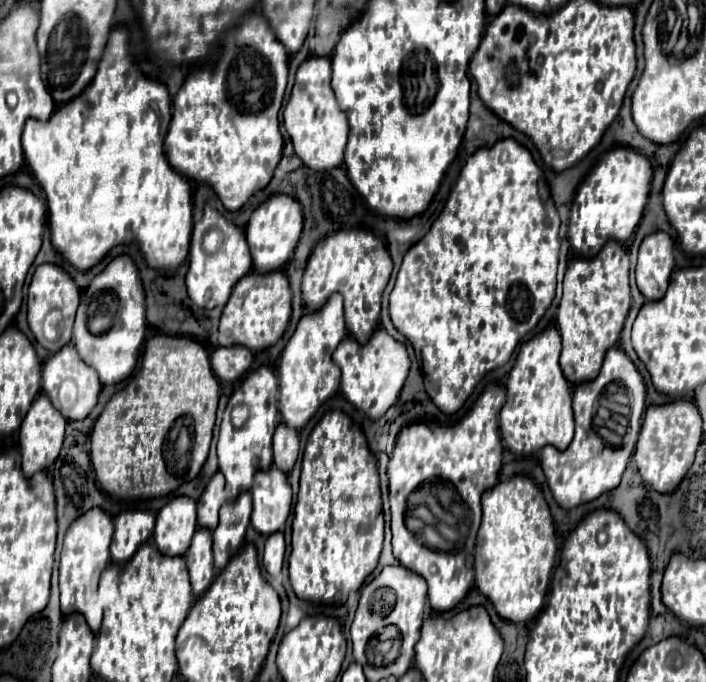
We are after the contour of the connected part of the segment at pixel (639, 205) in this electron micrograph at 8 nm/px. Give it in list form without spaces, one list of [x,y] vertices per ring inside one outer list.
[[[630,148],[610,150],[604,160],[592,170],[592,174],[582,182],[574,196],[568,222],[568,238],[572,248],[580,256],[592,258],[608,240],[626,242],[634,234],[642,218],[650,193],[650,182],[652,166],[640,152],[634,152]]]

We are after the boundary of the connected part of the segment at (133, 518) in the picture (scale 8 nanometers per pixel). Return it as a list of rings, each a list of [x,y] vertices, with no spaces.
[[[122,512],[114,518],[114,540],[110,546],[114,564],[128,562],[136,550],[150,540],[154,518],[152,512]]]

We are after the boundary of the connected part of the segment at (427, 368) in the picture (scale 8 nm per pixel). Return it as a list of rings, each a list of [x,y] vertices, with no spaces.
[[[506,138],[506,140],[496,142],[492,148],[480,148],[476,154],[470,156],[466,166],[462,168],[460,178],[458,178],[456,186],[452,188],[450,198],[448,198],[442,214],[438,216],[438,220],[432,224],[430,232],[418,244],[414,244],[404,256],[404,262],[402,262],[398,278],[396,278],[396,286],[390,294],[390,318],[392,318],[394,328],[402,336],[406,336],[408,342],[414,346],[414,352],[418,352],[424,380],[426,380],[424,382],[426,392],[444,414],[456,414],[464,406],[468,396],[474,392],[474,388],[482,380],[482,376],[494,368],[504,366],[510,360],[518,342],[538,324],[538,320],[544,316],[544,312],[548,310],[548,306],[554,300],[556,268],[558,268],[558,252],[560,252],[560,238],[558,238],[560,216],[556,212],[552,198],[548,198],[548,200],[540,198],[540,194],[538,194],[538,180],[540,178],[542,178],[542,170],[532,160],[532,154],[524,146],[520,146],[516,140]]]

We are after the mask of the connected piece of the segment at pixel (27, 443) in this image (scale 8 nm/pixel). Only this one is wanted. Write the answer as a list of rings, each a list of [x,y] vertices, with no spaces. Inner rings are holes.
[[[40,394],[34,402],[32,408],[28,410],[22,428],[20,428],[20,454],[22,454],[22,472],[26,478],[30,478],[32,474],[46,470],[48,466],[52,466],[62,450],[62,442],[64,442],[64,428],[66,428],[66,418],[62,418],[62,414],[58,414],[58,410],[54,410],[52,402],[46,398],[46,394]]]

